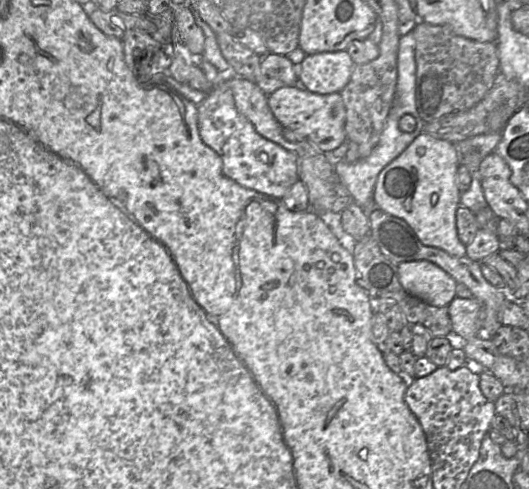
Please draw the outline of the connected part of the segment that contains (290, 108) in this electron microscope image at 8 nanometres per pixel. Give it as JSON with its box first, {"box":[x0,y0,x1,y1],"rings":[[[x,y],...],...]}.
{"box":[268,83,346,154],"rings":[[[298,83],[281,87],[268,95],[268,105],[284,129],[297,132],[325,154],[329,154],[346,141],[346,110],[340,92],[317,94]]]}

